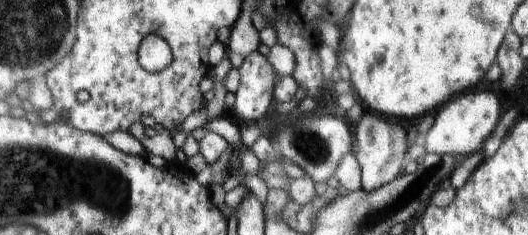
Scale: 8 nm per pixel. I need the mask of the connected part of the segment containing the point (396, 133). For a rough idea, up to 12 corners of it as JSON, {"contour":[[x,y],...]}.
{"contour":[[373,113],[352,131],[362,189],[401,174],[408,148],[401,125]]}

